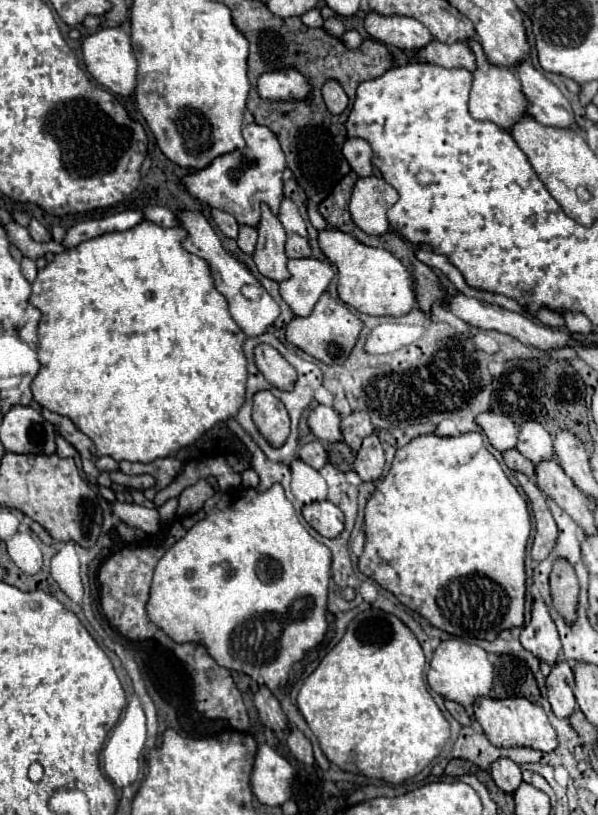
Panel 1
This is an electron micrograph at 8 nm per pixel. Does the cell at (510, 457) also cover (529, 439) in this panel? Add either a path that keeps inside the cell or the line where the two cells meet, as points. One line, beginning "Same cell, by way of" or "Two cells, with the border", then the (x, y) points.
Two cells, with the border (515, 449), (518, 450), (520, 454), (523, 454), (523, 457), (528, 458), (528, 460), (530, 460), (530, 462), (533, 462), (535, 465)

